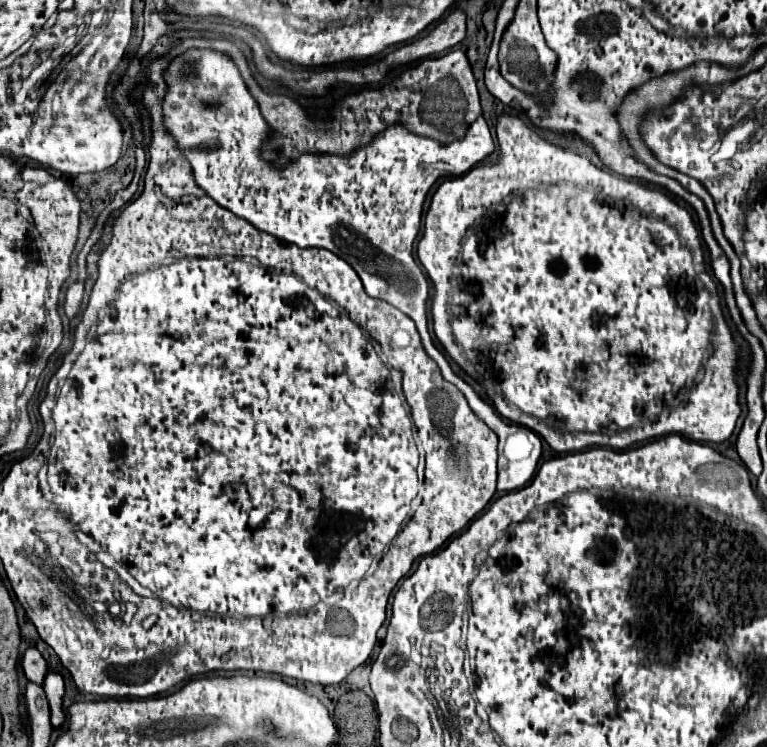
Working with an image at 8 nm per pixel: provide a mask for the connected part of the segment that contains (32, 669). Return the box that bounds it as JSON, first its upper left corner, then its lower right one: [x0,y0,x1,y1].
[21,647,47,683]

